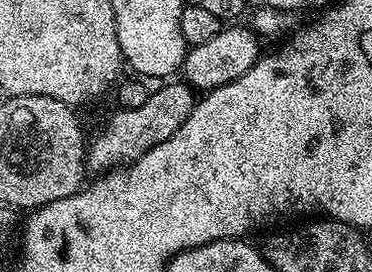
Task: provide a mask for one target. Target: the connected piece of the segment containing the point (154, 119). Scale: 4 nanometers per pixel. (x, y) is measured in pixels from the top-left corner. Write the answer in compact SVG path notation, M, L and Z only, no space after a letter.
M184 82L166 83L165 88L157 94L151 94L143 106L122 108L114 111L114 116L105 124L105 129L87 144L87 164L94 173L104 174L114 168L131 164L138 160L147 150L159 146L159 142L167 142L175 130L187 122L195 103L194 89Z

